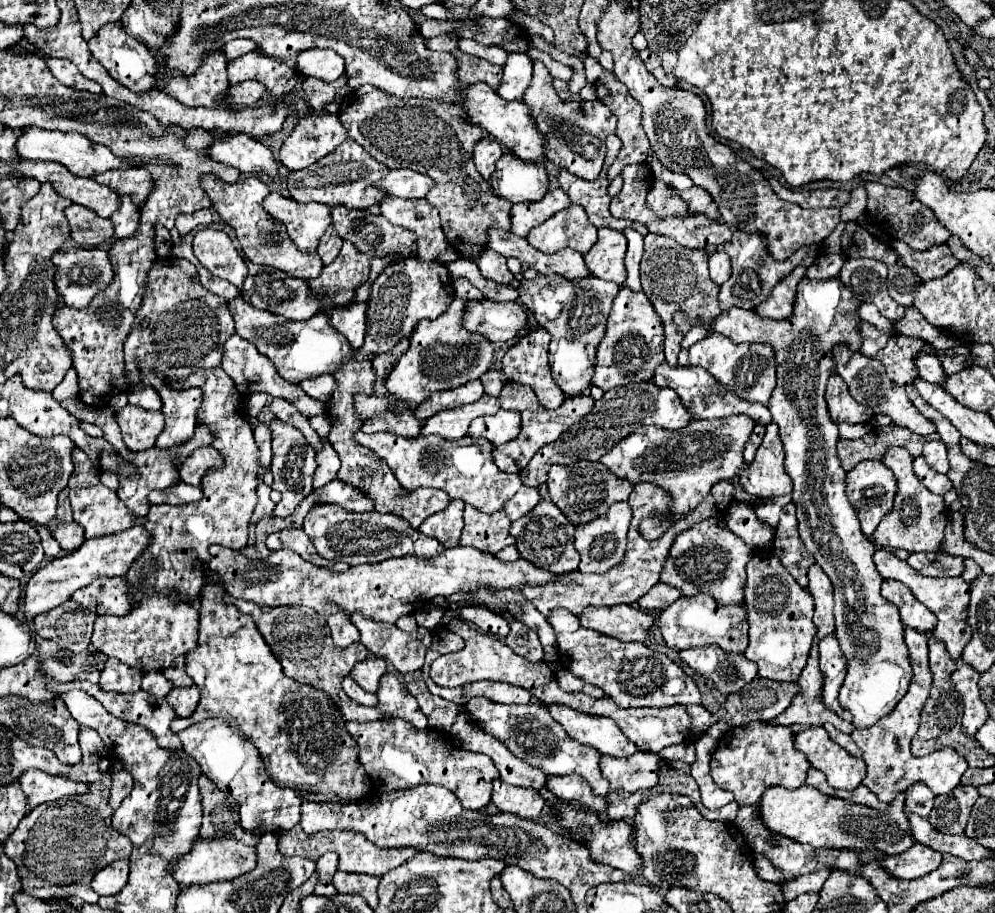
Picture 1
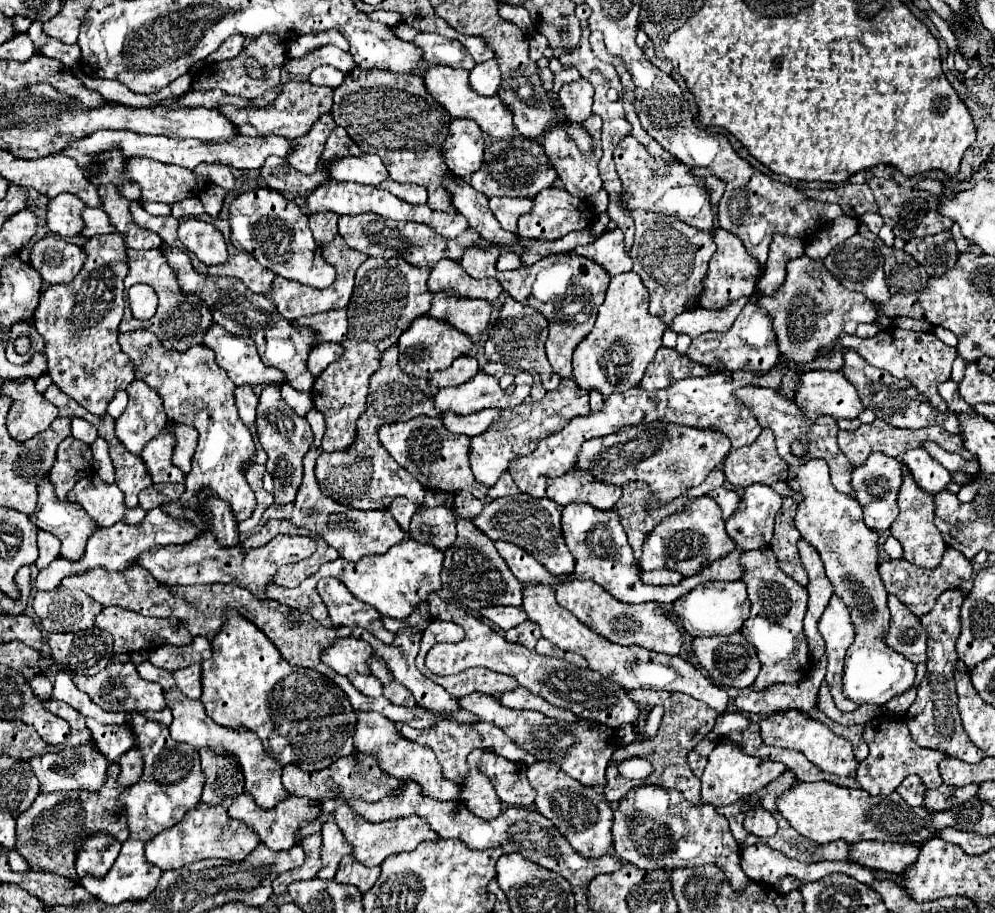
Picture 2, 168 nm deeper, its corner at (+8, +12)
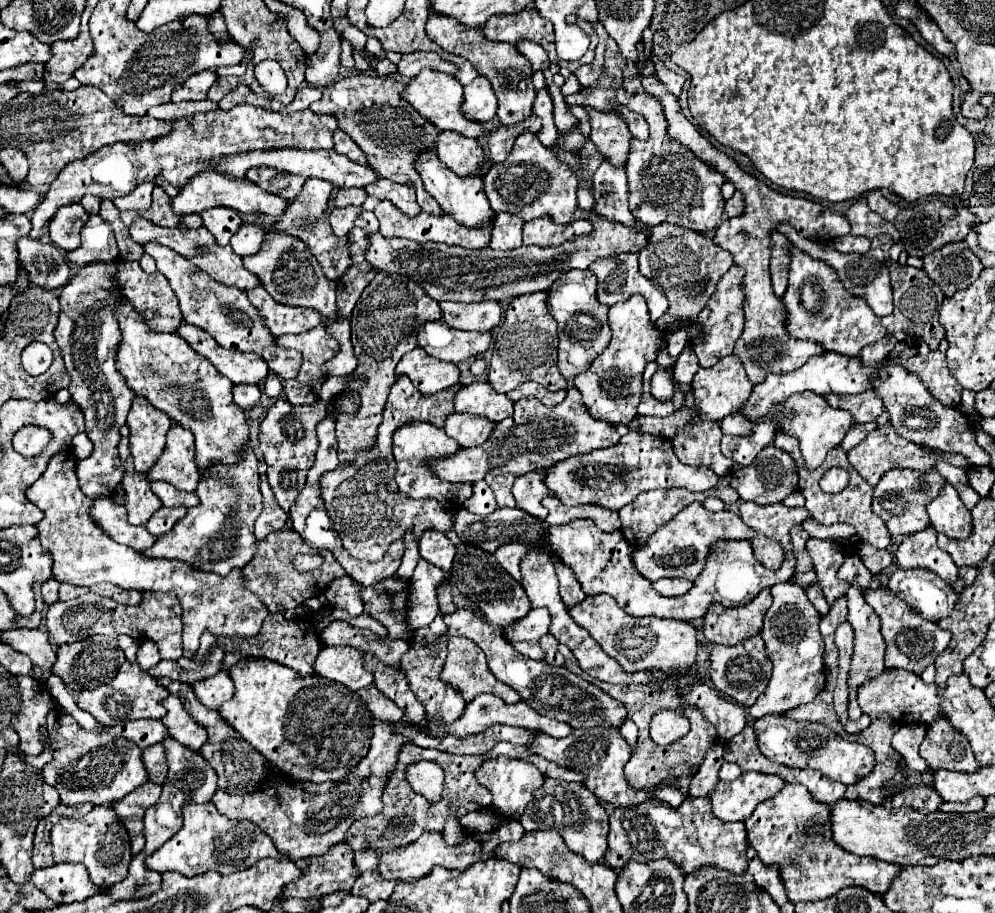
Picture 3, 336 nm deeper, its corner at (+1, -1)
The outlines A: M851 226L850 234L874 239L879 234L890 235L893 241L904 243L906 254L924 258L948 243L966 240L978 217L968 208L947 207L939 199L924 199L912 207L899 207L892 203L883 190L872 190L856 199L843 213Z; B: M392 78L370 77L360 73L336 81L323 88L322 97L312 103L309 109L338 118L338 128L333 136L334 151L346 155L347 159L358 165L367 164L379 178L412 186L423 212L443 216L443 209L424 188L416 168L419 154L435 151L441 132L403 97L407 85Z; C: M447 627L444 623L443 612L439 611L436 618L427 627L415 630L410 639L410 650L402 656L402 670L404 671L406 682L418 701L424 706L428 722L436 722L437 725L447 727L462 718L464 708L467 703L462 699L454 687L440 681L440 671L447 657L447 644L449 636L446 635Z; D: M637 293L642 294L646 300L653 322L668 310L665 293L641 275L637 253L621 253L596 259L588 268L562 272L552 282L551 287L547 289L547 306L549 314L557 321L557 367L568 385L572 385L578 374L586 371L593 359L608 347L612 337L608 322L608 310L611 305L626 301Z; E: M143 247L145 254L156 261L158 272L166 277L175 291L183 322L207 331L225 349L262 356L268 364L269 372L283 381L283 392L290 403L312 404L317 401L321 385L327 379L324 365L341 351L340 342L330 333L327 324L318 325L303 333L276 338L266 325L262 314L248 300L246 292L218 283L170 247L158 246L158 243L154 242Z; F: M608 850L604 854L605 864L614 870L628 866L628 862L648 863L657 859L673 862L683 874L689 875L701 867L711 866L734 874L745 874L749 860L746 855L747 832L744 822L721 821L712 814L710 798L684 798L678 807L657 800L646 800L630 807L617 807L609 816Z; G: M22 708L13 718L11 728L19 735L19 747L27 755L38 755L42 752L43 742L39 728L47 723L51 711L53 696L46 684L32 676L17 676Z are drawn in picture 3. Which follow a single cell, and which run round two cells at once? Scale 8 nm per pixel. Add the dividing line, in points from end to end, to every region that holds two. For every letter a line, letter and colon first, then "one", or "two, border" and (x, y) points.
A: two, border (865, 195), (869, 208), (885, 218), (894, 227), (901, 239)
B: two, border (337, 129), (342, 130), (360, 149), (367, 163)
C: one
D: two, border (587, 269), (591, 270), (596, 278), (597, 298), (608, 308)
E: two, border (276, 338), (282, 346), (294, 348), (302, 358), (294, 378), (283, 381)
F: one
G: one

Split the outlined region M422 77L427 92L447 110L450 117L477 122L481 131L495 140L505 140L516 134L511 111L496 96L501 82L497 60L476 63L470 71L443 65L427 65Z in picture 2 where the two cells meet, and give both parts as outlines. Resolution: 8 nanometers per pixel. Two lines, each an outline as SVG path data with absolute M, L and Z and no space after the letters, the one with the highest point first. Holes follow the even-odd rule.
M495 59L483 63L476 63L469 71L470 88L480 96L496 96L501 82L501 71Z
M427 65L422 72L422 77L427 92L443 106L444 110L447 110L450 117L477 122L481 131L495 140L505 140L516 134L511 111L503 105L498 96L480 96L470 88L468 70L443 65Z

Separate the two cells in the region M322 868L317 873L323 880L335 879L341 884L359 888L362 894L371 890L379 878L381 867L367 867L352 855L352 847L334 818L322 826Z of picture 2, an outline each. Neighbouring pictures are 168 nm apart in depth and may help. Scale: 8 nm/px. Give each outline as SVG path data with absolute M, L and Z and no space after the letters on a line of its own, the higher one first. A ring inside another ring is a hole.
M331 818L322 826L322 868L317 873L317 877L323 880L335 879L341 859L347 855L352 855L352 847L339 829L337 822Z
M347 855L341 859L335 882L353 885L359 888L362 894L366 894L377 882L380 872L380 866L367 867L361 864L356 856Z

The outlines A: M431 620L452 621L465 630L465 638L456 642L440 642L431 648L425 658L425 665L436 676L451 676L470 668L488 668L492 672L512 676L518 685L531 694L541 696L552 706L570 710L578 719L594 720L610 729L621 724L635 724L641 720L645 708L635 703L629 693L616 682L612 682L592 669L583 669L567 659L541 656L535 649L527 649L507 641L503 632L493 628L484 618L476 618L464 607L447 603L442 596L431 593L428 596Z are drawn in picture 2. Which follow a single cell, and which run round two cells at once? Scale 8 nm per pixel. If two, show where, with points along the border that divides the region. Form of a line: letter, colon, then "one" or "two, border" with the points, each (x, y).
A: one

